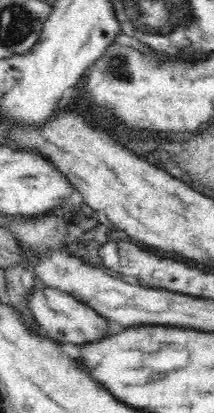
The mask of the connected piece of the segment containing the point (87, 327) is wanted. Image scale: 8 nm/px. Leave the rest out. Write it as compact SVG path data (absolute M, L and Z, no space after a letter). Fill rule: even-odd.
M37 282L27 301L29 301L27 306L31 309L34 321L38 324L39 333L59 344L68 341L68 343L80 345L86 341L96 341L96 339L104 337L104 333L106 333L106 327L108 327L106 319L100 317L96 311L92 311L88 305L76 301L68 293L62 293L58 289L46 287Z

